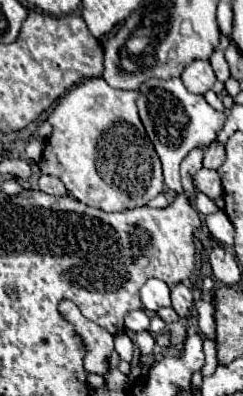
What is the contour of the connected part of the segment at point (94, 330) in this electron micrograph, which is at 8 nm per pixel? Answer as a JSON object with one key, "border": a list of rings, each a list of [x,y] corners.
{"border":[[[65,299],[59,303],[59,313],[75,325],[75,329],[79,331],[79,335],[85,339],[89,353],[85,357],[85,369],[89,373],[101,373],[105,375],[109,371],[109,363],[111,363],[111,355],[115,351],[113,347],[113,335],[99,327],[97,323],[89,321],[87,317],[81,315],[79,307],[73,305],[73,301]]]}

